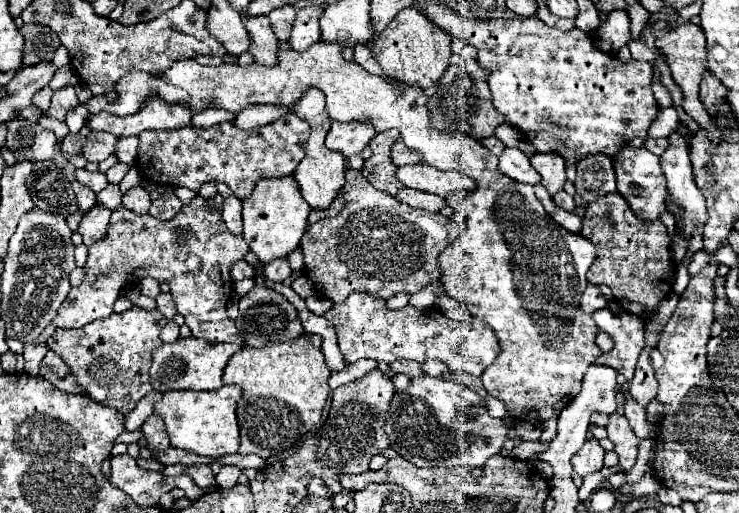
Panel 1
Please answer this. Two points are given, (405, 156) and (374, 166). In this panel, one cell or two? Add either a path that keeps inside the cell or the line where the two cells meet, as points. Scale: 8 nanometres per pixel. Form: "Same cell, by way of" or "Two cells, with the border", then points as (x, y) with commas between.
Two cells, with the border (398, 166), (393, 163), (391, 157), (391, 149), (393, 148), (394, 142), (399, 137)

